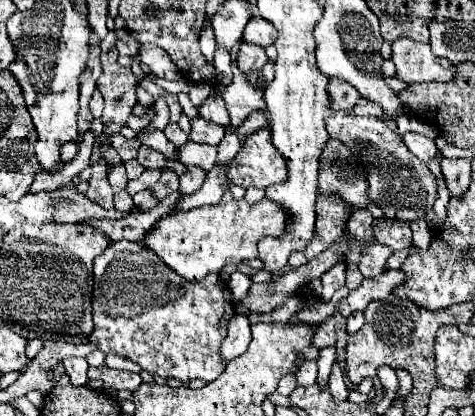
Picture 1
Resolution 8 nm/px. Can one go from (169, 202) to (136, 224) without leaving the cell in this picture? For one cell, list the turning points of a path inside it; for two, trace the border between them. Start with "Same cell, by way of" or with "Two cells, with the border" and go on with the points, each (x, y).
Same cell, by way of (152, 216)

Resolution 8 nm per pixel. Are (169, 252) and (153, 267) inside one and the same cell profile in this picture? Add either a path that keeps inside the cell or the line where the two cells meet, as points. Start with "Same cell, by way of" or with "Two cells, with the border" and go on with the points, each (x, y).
Two cells, with the border (143, 240), (144, 245), (147, 245), (151, 252), (154, 252), (180, 277), (196, 282)

